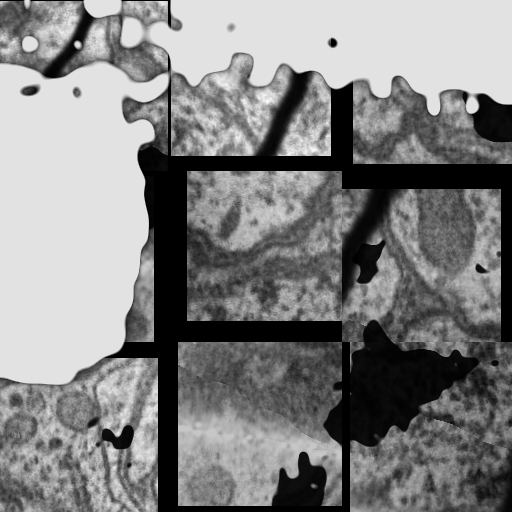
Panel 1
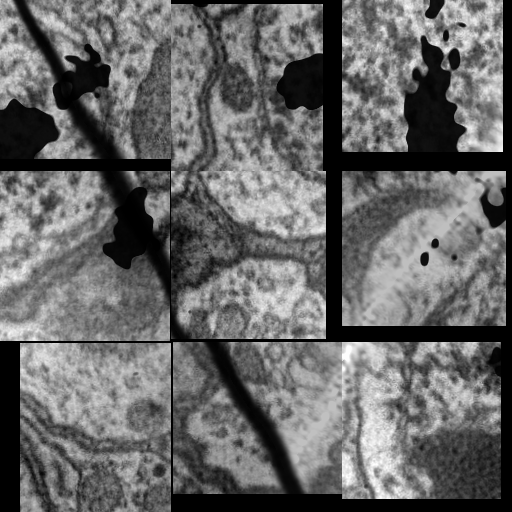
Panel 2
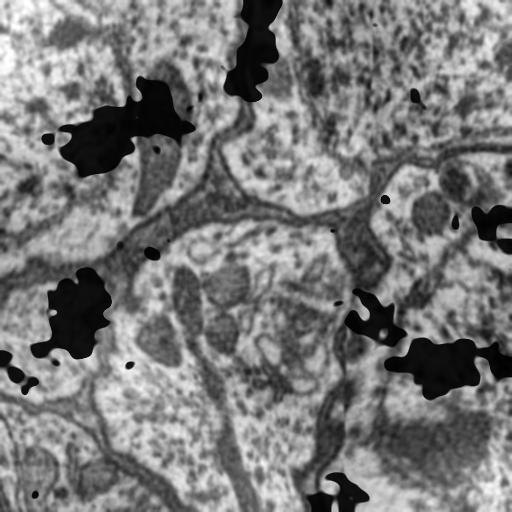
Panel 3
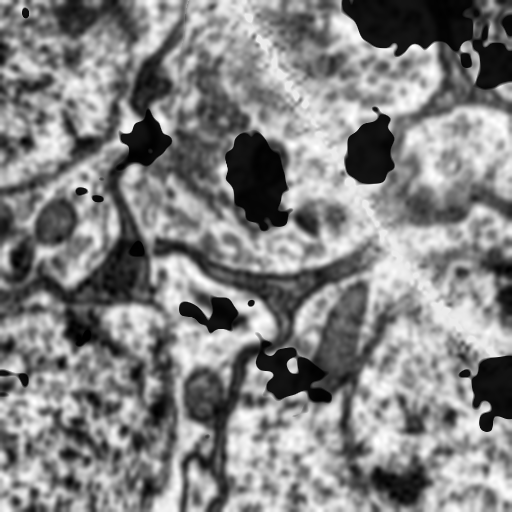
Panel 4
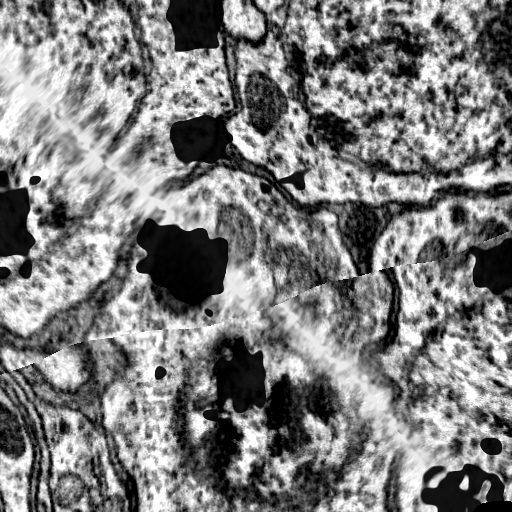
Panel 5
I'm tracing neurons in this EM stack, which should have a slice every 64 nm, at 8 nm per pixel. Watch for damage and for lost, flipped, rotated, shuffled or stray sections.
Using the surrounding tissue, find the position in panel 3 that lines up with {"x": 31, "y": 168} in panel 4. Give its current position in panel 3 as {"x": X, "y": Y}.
{"x": 472, "y": 261}

